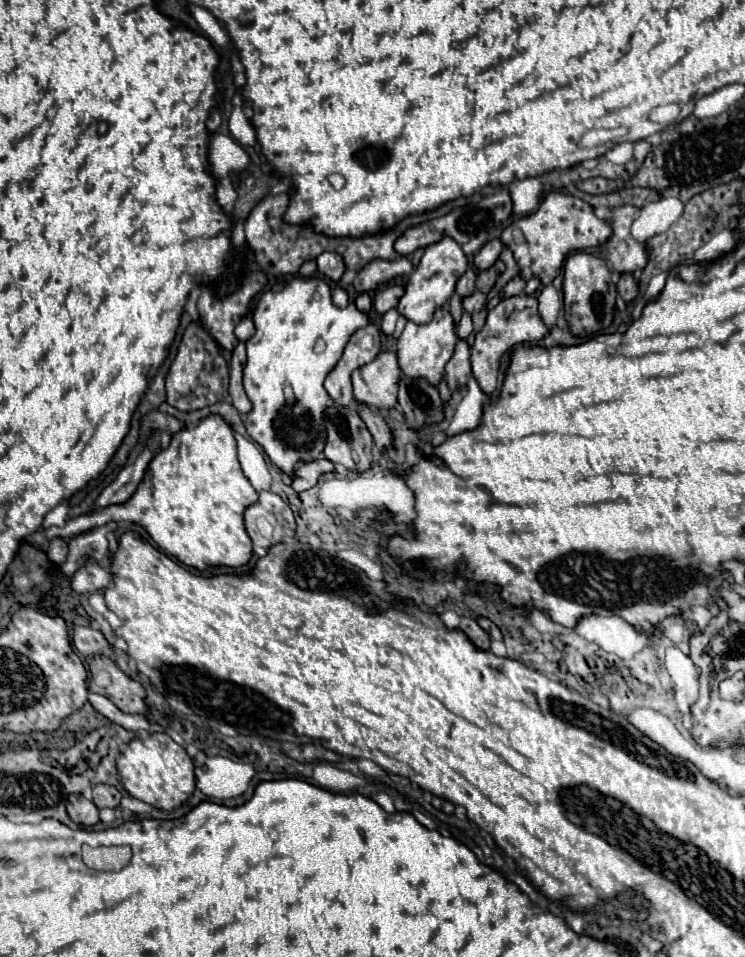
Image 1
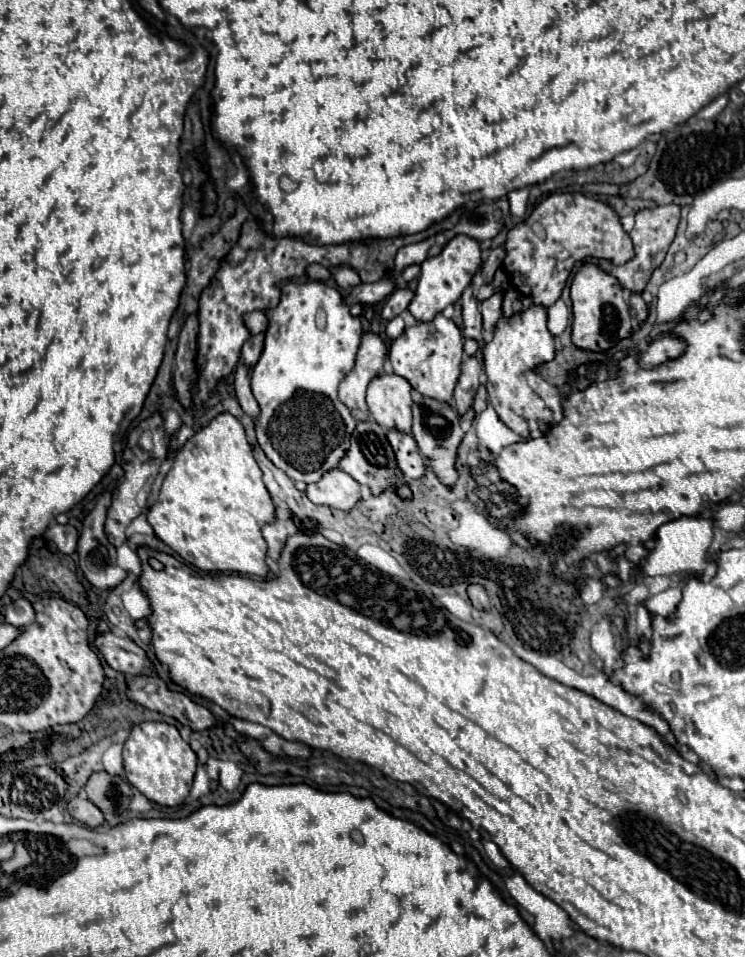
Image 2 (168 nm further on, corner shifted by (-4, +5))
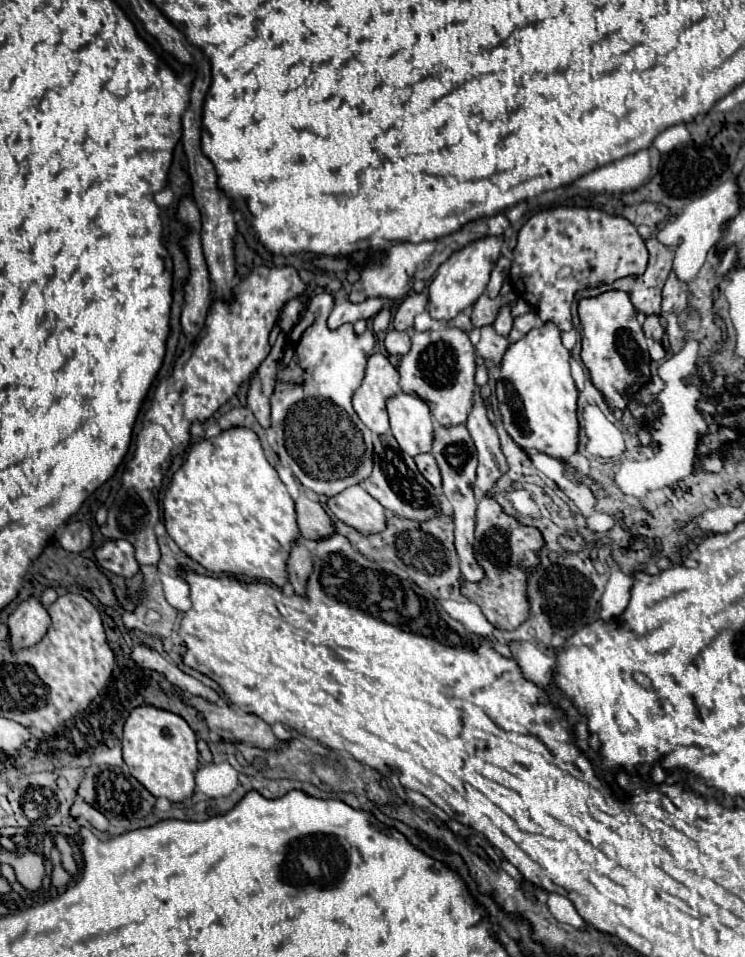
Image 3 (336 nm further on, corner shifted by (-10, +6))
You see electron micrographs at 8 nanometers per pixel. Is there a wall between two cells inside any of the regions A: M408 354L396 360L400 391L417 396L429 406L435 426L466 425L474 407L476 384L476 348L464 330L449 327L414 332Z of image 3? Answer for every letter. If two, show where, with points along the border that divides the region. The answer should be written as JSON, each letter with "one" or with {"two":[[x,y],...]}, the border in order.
{"A":"one"}

